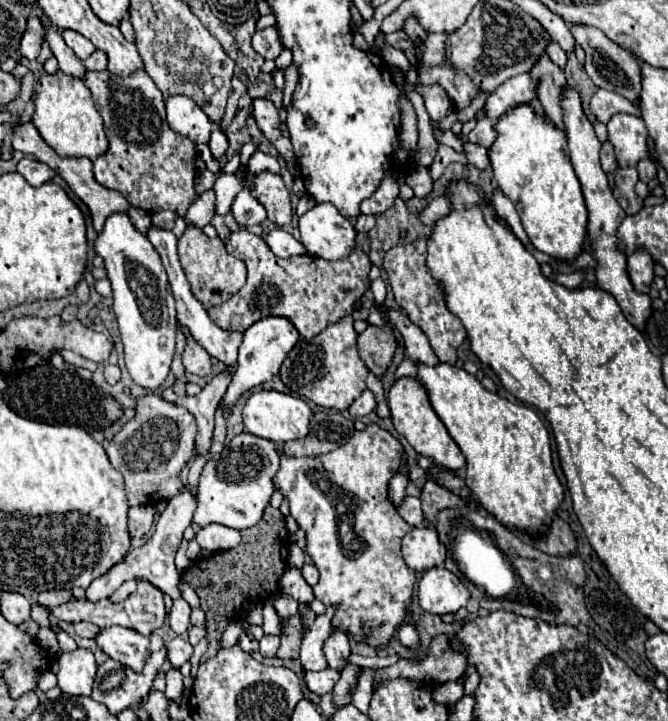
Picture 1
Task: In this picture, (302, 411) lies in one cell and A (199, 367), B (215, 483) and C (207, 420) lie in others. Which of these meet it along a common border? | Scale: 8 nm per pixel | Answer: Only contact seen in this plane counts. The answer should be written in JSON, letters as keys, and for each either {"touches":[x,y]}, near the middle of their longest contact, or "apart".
{"A":"apart","B":{"touches":[263,437]},"C":"apart"}

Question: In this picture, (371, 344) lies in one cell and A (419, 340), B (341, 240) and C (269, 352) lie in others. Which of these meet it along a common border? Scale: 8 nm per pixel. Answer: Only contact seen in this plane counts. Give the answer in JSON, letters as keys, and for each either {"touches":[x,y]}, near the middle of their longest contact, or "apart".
{"A":{"touches":[395,331]},"B":"apart","C":"apart"}

